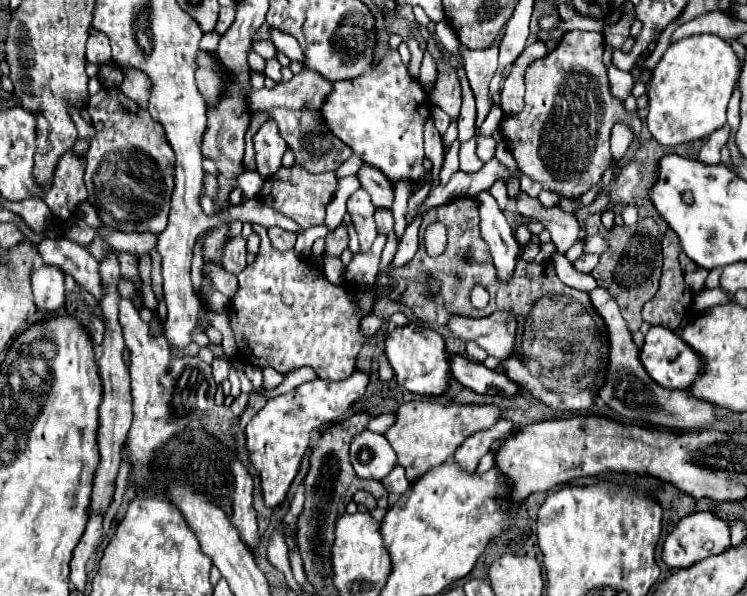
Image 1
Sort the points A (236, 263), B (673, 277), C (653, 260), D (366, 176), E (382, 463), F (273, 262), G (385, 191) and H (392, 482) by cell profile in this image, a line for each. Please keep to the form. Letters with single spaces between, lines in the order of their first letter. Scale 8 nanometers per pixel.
A
B
C
D G
E
F
H

